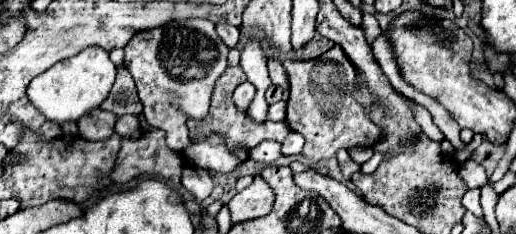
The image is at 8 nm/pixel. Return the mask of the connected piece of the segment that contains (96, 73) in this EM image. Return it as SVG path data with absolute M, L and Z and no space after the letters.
M90 46L82 50L80 54L62 60L36 76L28 86L28 98L30 102L56 124L62 122L76 122L80 116L84 116L90 110L96 110L108 96L112 84L116 78L116 66L108 58L108 52L100 46Z

